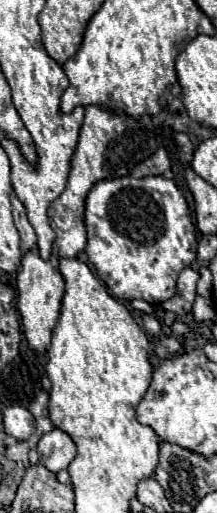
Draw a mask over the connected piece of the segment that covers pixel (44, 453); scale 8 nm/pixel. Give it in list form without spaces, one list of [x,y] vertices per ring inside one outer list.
[[[51,429],[39,439],[37,453],[39,453],[39,463],[45,465],[49,471],[57,473],[69,467],[77,451],[75,443],[67,433],[63,433],[61,429]]]

